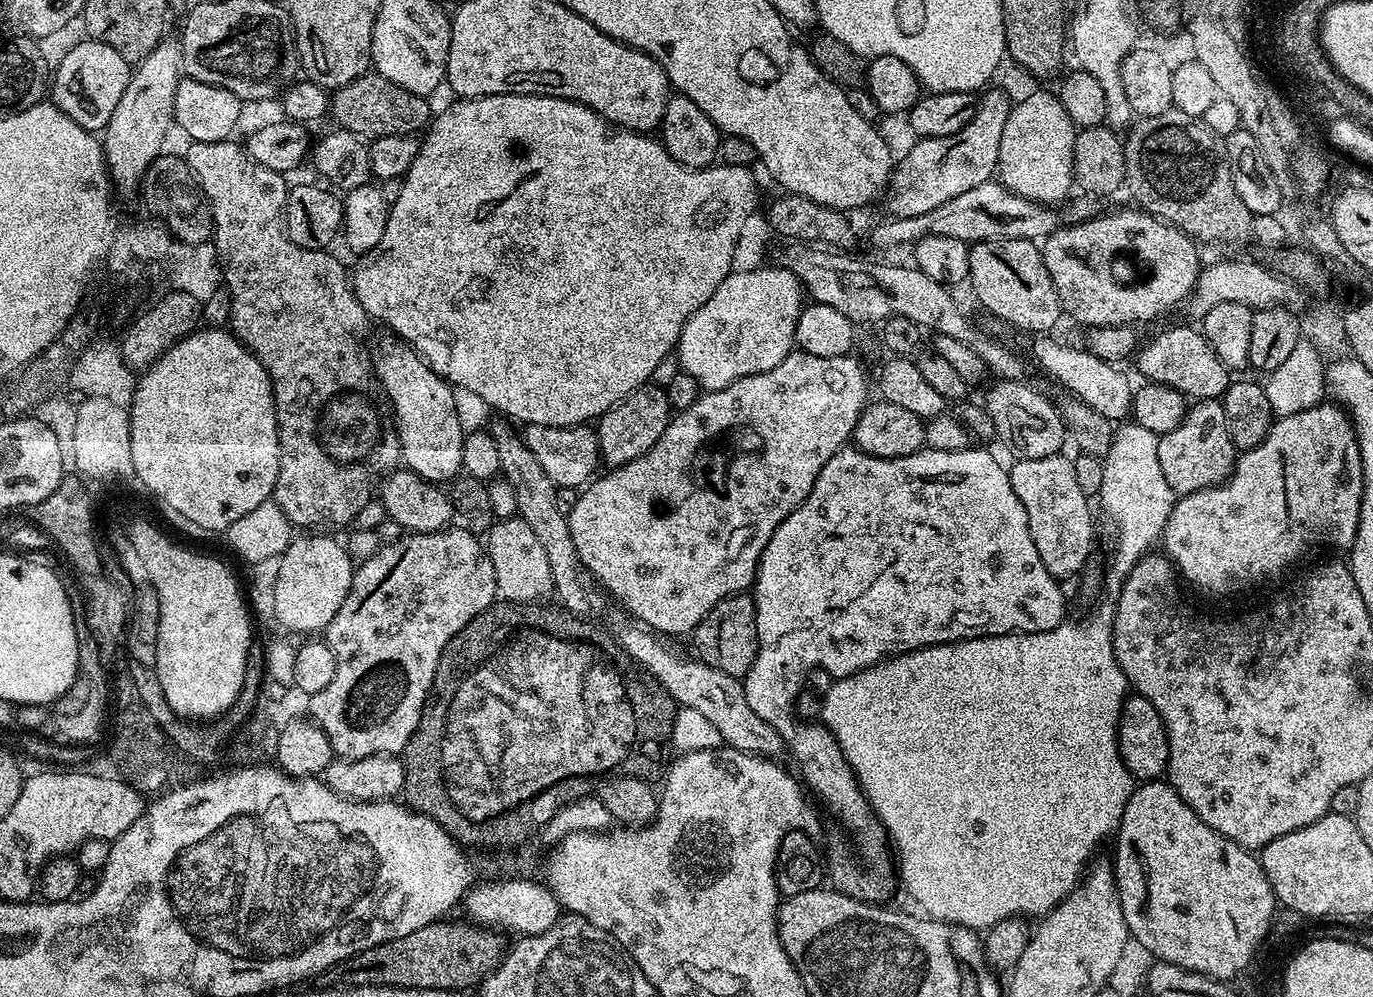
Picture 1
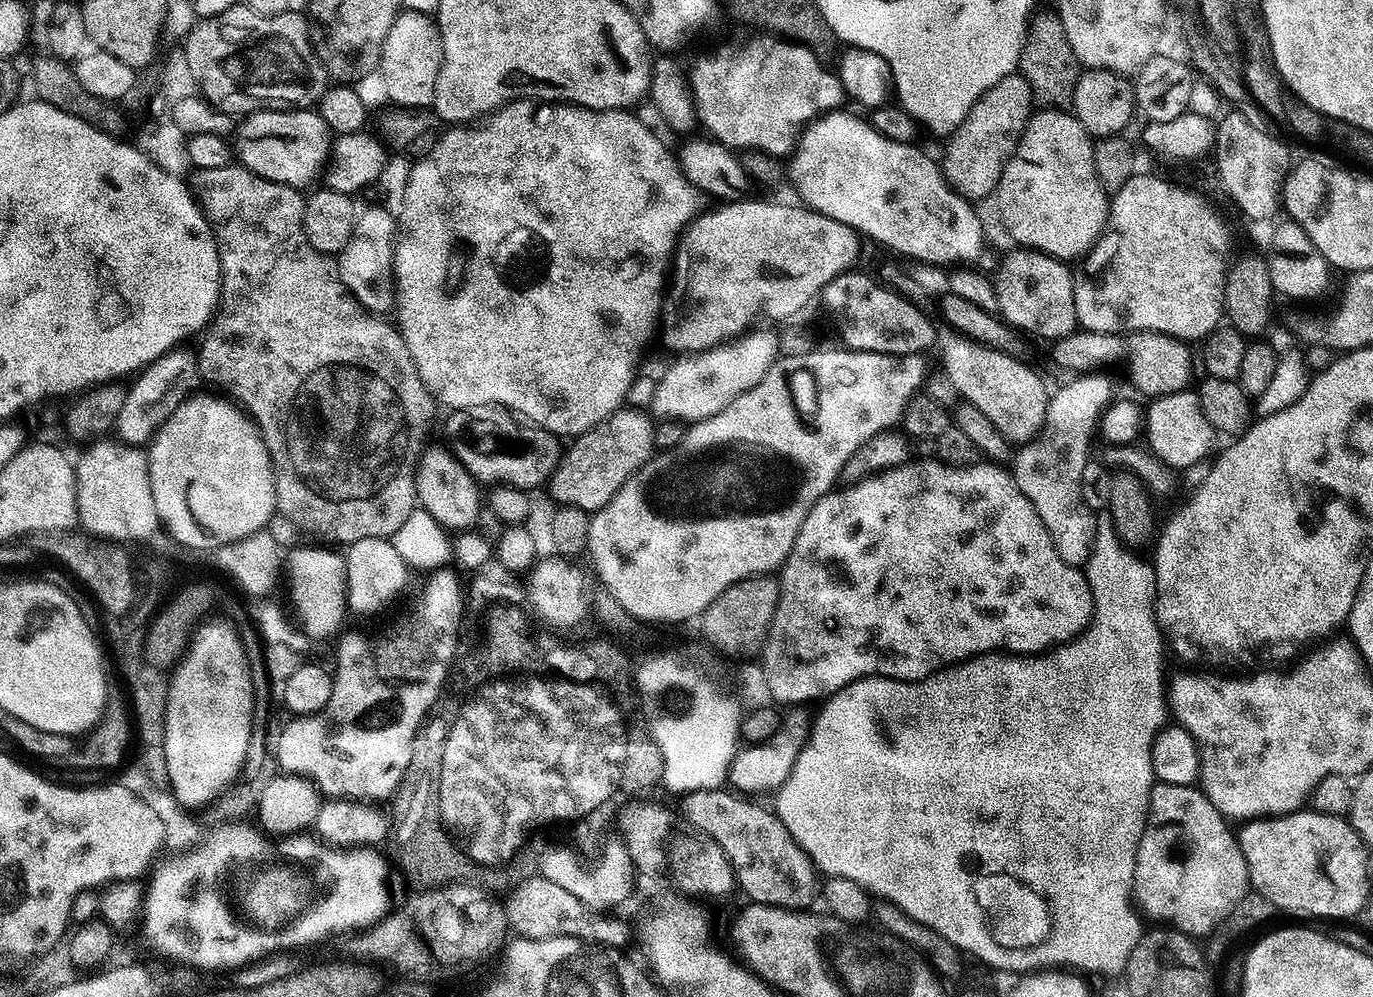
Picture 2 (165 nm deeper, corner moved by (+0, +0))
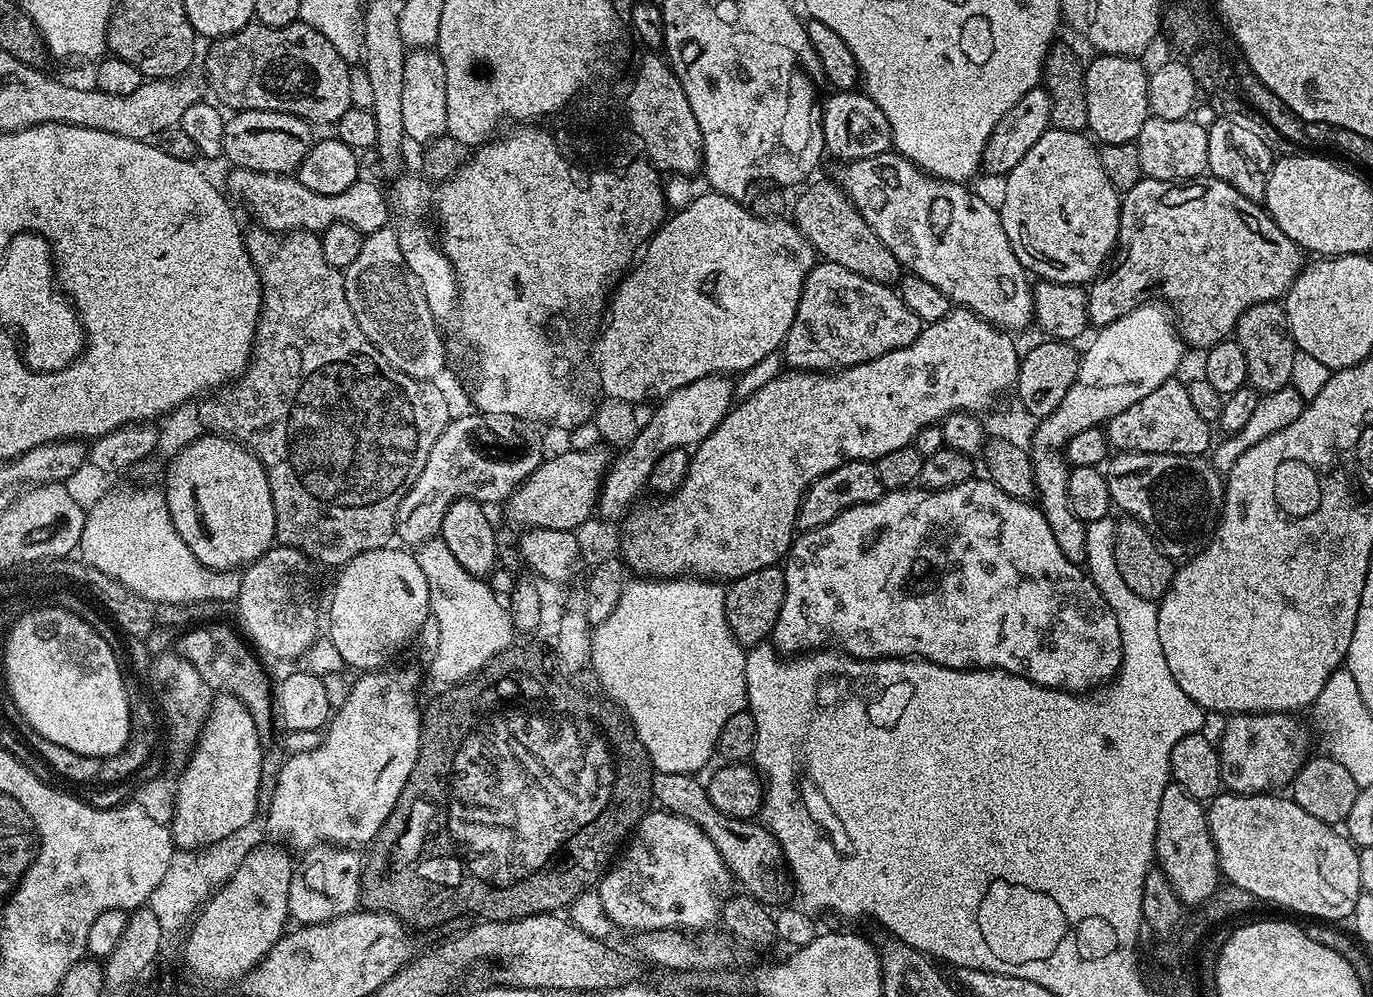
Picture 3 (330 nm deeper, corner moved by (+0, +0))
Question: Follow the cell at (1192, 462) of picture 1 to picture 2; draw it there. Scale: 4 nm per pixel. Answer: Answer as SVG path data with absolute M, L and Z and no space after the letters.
M1185 390L1165 396L1157 396L1149 404L1152 405L1147 405L1146 408L1146 441L1148 440L1149 444L1147 447L1152 455L1159 458L1163 464L1168 465L1173 470L1192 468L1199 460L1206 459L1205 461L1207 461L1213 455L1212 443L1218 439L1218 433L1216 429L1210 426L1210 422L1206 422L1206 414L1202 414L1199 391Z

